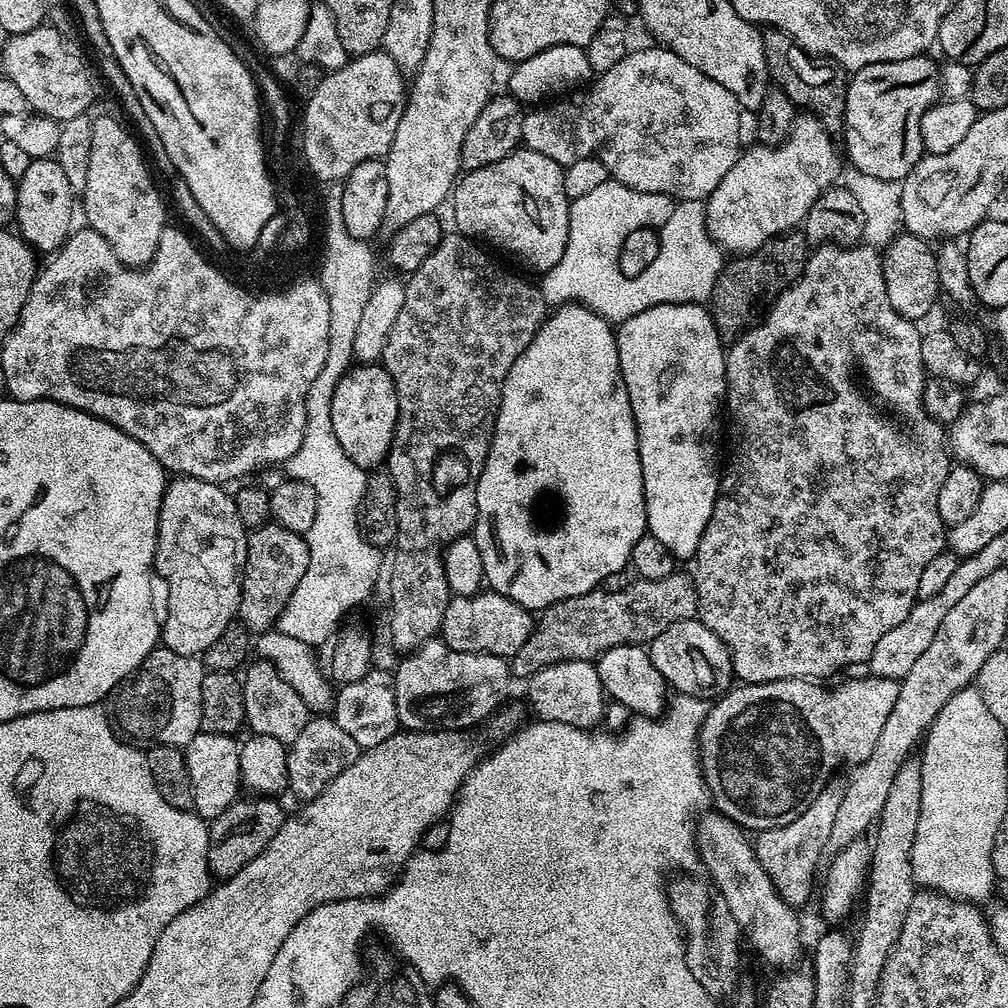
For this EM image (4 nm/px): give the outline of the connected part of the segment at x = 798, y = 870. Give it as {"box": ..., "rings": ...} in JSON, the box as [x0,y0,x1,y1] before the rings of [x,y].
{"box":[754,783,844,906],"rings":[[[829,783],[828,787],[818,794],[814,802],[794,822],[781,828],[769,828],[767,832],[755,837],[754,847],[757,859],[763,871],[769,876],[777,894],[783,903],[799,906],[808,900],[812,892],[812,883],[816,880],[816,867],[820,864],[820,855],[829,847],[830,830],[834,830],[834,814],[842,806],[844,784]]]}

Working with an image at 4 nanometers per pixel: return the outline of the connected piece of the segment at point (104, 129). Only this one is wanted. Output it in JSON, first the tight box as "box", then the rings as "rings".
{"box":[82,115,168,269],"rings":[[[97,115],[93,119],[87,180],[82,197],[85,223],[102,236],[120,262],[140,269],[153,260],[168,221],[164,202],[150,176],[139,141],[135,141],[135,135],[129,132],[110,116]]]}

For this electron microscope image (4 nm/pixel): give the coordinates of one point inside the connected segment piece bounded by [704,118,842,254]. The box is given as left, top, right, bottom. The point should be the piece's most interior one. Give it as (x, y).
(769, 190)

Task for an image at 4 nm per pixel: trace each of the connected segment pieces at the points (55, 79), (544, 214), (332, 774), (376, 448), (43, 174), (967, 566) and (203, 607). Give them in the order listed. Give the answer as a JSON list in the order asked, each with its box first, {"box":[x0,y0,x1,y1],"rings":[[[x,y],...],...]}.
[{"box":[2,26,92,122],"rings":[[[41,26],[26,34],[9,35],[2,47],[3,75],[26,98],[29,109],[52,120],[65,122],[89,111],[92,104],[92,76],[84,60],[68,48],[68,44],[49,26]]]},{"box":[450,146,570,273],"rings":[[[527,146],[511,152],[498,162],[490,162],[490,166],[464,172],[450,193],[455,231],[459,235],[475,238],[485,245],[497,244],[502,251],[517,256],[522,263],[529,264],[532,268],[537,268],[537,273],[547,272],[560,261],[568,241],[570,195],[568,196],[567,190],[564,189],[564,172],[561,164],[546,158],[546,154],[532,151]]]},{"box":[287,715,358,802],"rings":[[[313,715],[309,718],[306,726],[302,726],[302,734],[298,734],[298,738],[287,745],[287,750],[287,791],[293,792],[300,802],[307,802],[322,794],[322,790],[326,790],[326,786],[330,786],[330,782],[334,782],[334,778],[346,770],[346,766],[356,763],[358,755],[354,738],[350,738],[350,734],[346,734],[346,730],[342,730],[342,726],[338,726],[331,715]]]},{"box":[330,363,398,470],"rings":[[[357,363],[345,372],[330,402],[330,422],[334,422],[334,435],[354,466],[376,470],[387,461],[398,422],[398,394],[383,363]]]},{"box":[14,158,74,253],"rings":[[[56,158],[30,160],[26,172],[20,176],[16,186],[14,224],[19,235],[23,236],[26,243],[32,245],[37,253],[55,253],[68,239],[70,229],[73,227],[72,197],[74,191]]]},{"box":[866,544,998,678],"rings":[[[992,544],[992,548],[986,547],[986,554],[982,554],[982,550],[978,550],[978,554],[963,557],[958,570],[954,570],[953,576],[942,586],[942,590],[938,590],[938,594],[925,600],[917,599],[910,614],[906,614],[906,619],[898,622],[898,626],[894,626],[894,630],[888,631],[878,641],[878,646],[874,646],[874,654],[866,662],[867,667],[872,667],[869,668],[871,675],[903,678],[906,674],[910,674],[914,662],[918,662],[918,658],[930,647],[930,642],[934,642],[934,634],[938,634],[938,626],[942,626],[942,621],[946,618],[946,614],[950,614],[950,609],[977,582],[982,582],[982,578],[986,578],[986,574],[994,574],[996,548],[998,548],[998,544]]]},{"box":[154,475,249,656],"rings":[[[177,475],[167,481],[164,497],[160,503],[160,521],[156,527],[156,558],[154,561],[154,572],[157,577],[164,579],[164,584],[168,587],[168,613],[162,616],[162,644],[163,647],[174,650],[174,654],[183,656],[200,656],[210,646],[210,642],[218,639],[218,634],[226,630],[226,626],[233,623],[238,612],[240,602],[240,578],[244,571],[244,563],[248,557],[248,537],[249,533],[244,528],[242,521],[238,518],[233,497],[218,484],[211,484],[205,480],[199,480],[193,476]]]}]

